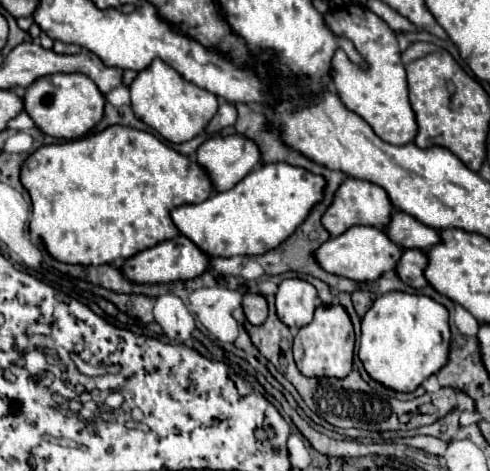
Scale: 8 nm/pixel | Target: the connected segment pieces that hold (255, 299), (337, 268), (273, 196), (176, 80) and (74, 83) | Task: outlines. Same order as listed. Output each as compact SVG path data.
M246 293L244 301L242 301L242 307L244 307L244 313L246 313L246 317L252 325L262 325L268 317L268 303L262 295Z
M364 225L350 227L346 233L326 241L316 251L318 263L328 273L348 277L348 279L354 279L354 281L376 281L388 269L388 261L396 261L394 263L394 269L396 269L400 257L402 257L402 249L384 233L384 229L364 227Z
M266 163L252 169L228 191L216 191L202 203L176 207L172 219L182 235L212 257L254 257L276 249L298 229L298 223L302 223L312 207L322 201L322 187L326 187L326 179L304 167Z
M154 59L136 75L130 85L130 93L136 117L156 129L170 143L186 143L200 135L218 109L218 99L212 93L182 79L170 65L160 59Z
M48 75L46 79L34 81L24 95L24 109L34 123L50 137L56 139L80 139L90 133L104 117L106 99L94 87L94 81L86 75Z

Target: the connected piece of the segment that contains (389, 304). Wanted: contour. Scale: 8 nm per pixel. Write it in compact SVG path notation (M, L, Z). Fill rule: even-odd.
M392 291L380 295L362 317L360 361L368 375L394 389L414 391L424 379L438 373L450 355L448 309L426 295Z

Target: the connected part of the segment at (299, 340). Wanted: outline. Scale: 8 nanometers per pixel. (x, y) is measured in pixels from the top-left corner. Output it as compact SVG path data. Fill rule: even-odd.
M320 305L312 323L302 327L294 337L294 359L306 377L346 377L352 371L354 327L342 305Z

